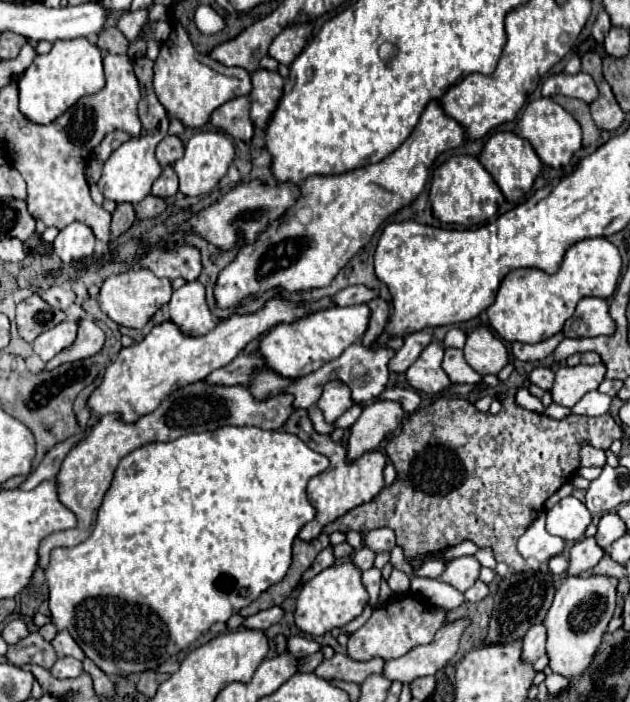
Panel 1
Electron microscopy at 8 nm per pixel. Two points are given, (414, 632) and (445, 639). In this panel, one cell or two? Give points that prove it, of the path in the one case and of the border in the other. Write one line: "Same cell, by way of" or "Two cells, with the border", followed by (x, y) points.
Two cells, with the border (385, 661), (403, 657), (403, 655), (406, 655), (411, 649), (419, 645), (428, 645), (435, 638), (437, 631), (444, 625)

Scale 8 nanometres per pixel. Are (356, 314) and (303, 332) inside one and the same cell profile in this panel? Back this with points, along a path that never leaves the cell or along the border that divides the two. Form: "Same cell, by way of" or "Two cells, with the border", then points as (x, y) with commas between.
Same cell, by way of (337, 315), (328, 329), (309, 326)

